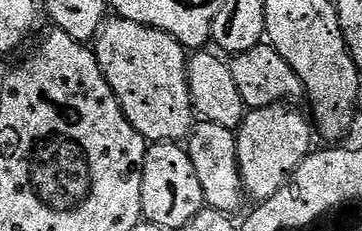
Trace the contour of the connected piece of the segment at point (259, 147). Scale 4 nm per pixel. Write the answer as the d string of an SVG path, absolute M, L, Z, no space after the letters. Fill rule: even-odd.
M281 103L262 107L261 109L248 109L244 114L244 121L236 134L236 158L240 168L240 178L244 184L244 192L249 198L253 197L253 202L259 203L270 199L274 191L278 191L292 178L292 173L308 158L308 154L313 152L312 137L314 138L314 129L310 124L309 118L304 117L296 109L291 109L291 104Z

